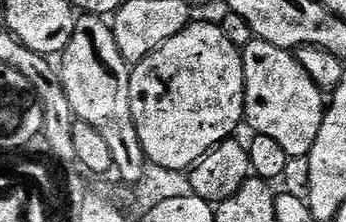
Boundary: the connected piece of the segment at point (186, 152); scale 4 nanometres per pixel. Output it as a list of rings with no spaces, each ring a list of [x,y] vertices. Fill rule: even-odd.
[[[190,22],[171,41],[163,41],[155,53],[132,64],[129,72],[131,117],[139,133],[139,141],[150,164],[165,171],[188,172],[212,147],[230,138],[245,117],[245,78],[243,77],[242,48],[228,40],[224,29],[216,22]]]

